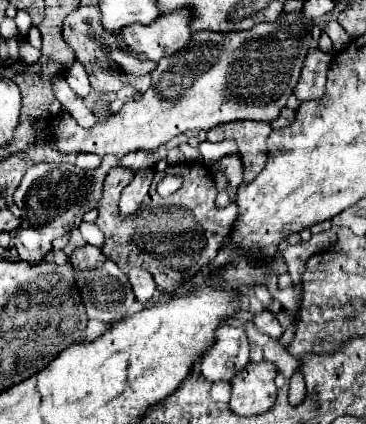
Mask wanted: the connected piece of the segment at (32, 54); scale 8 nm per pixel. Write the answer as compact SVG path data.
M26 40L20 42L19 49L20 60L24 61L24 63L36 63L40 59L40 51L36 47L32 47Z

